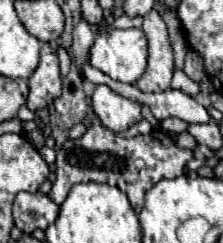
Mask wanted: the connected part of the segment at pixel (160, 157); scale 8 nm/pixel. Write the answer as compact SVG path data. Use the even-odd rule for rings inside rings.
M91 126L79 140L67 140L57 152L57 180L49 192L55 204L63 204L69 190L79 182L113 182L129 196L135 212L141 212L145 204L145 192L163 178L177 178L193 158L193 150L175 146L169 134L155 128L149 134L137 134L133 138L115 136L103 126Z

